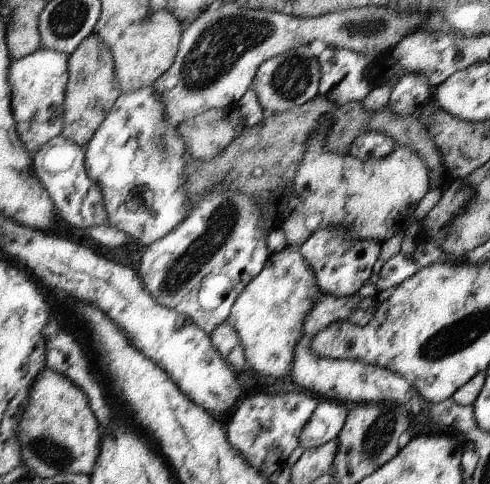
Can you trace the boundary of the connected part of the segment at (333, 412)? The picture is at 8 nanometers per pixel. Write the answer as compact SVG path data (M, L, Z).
M338 400L319 402L312 417L300 434L299 446L290 454L287 465L292 467L304 453L314 446L322 446L340 435L346 423L350 405Z

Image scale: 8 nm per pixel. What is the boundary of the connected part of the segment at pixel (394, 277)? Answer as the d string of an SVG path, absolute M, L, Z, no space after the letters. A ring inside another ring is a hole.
M401 252L392 256L380 270L378 280L376 282L376 290L378 293L399 286L404 280L414 276L421 266L418 266L412 257L406 256Z

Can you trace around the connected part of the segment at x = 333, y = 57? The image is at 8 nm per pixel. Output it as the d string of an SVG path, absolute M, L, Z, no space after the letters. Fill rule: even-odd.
M327 47L317 60L322 66L319 96L332 100L338 106L364 101L374 87L372 78L366 80L362 74L368 68L364 54Z

